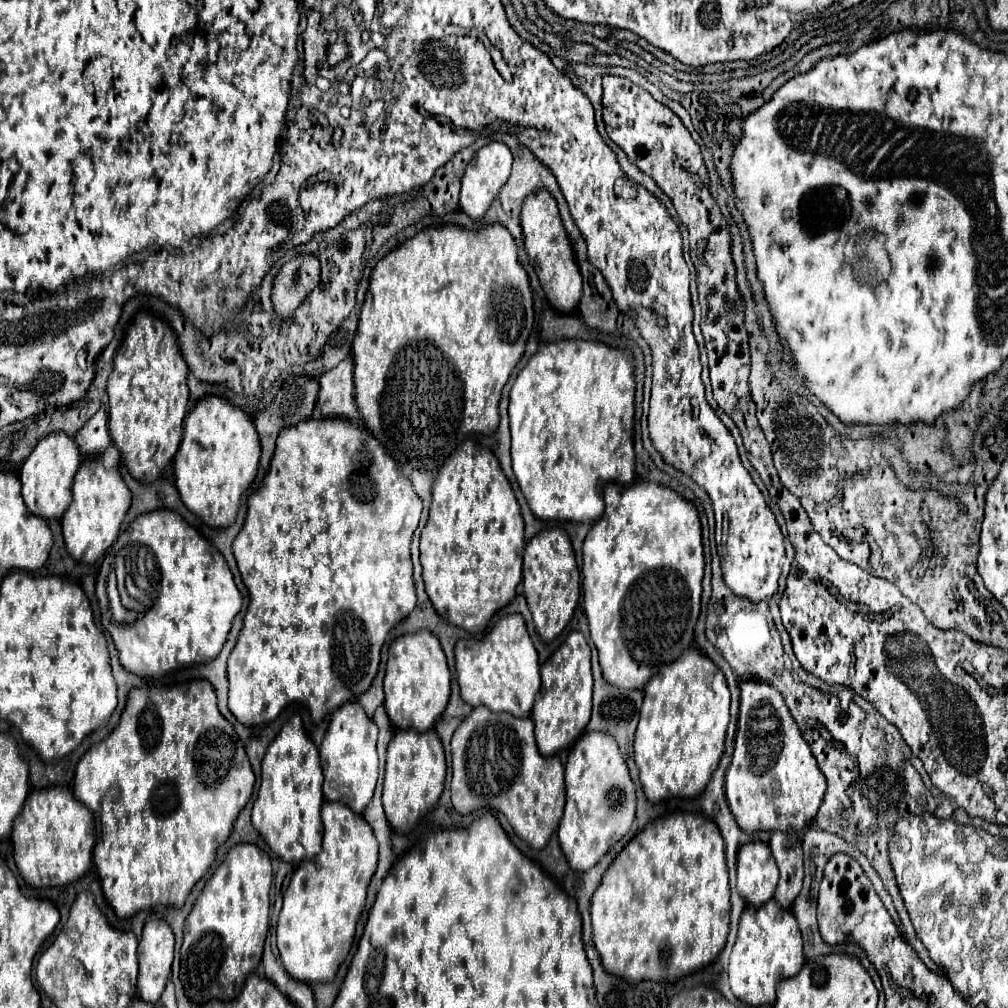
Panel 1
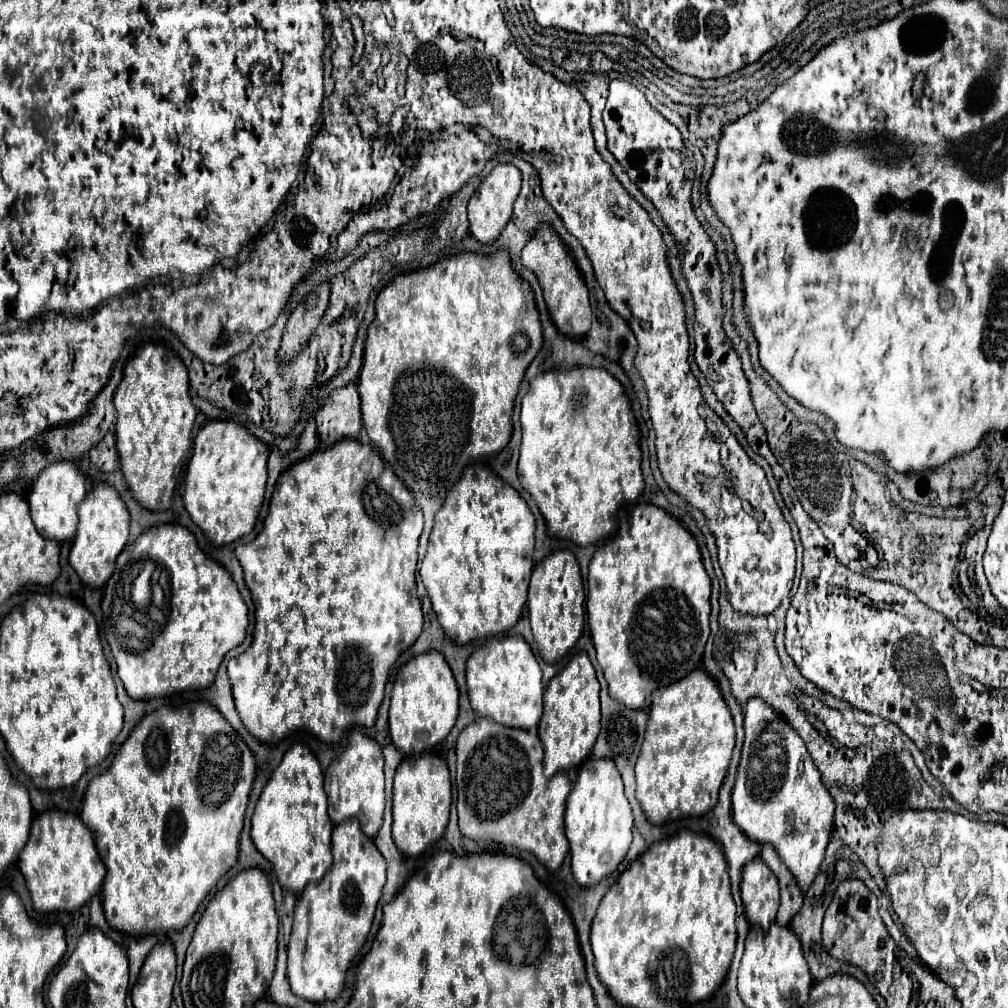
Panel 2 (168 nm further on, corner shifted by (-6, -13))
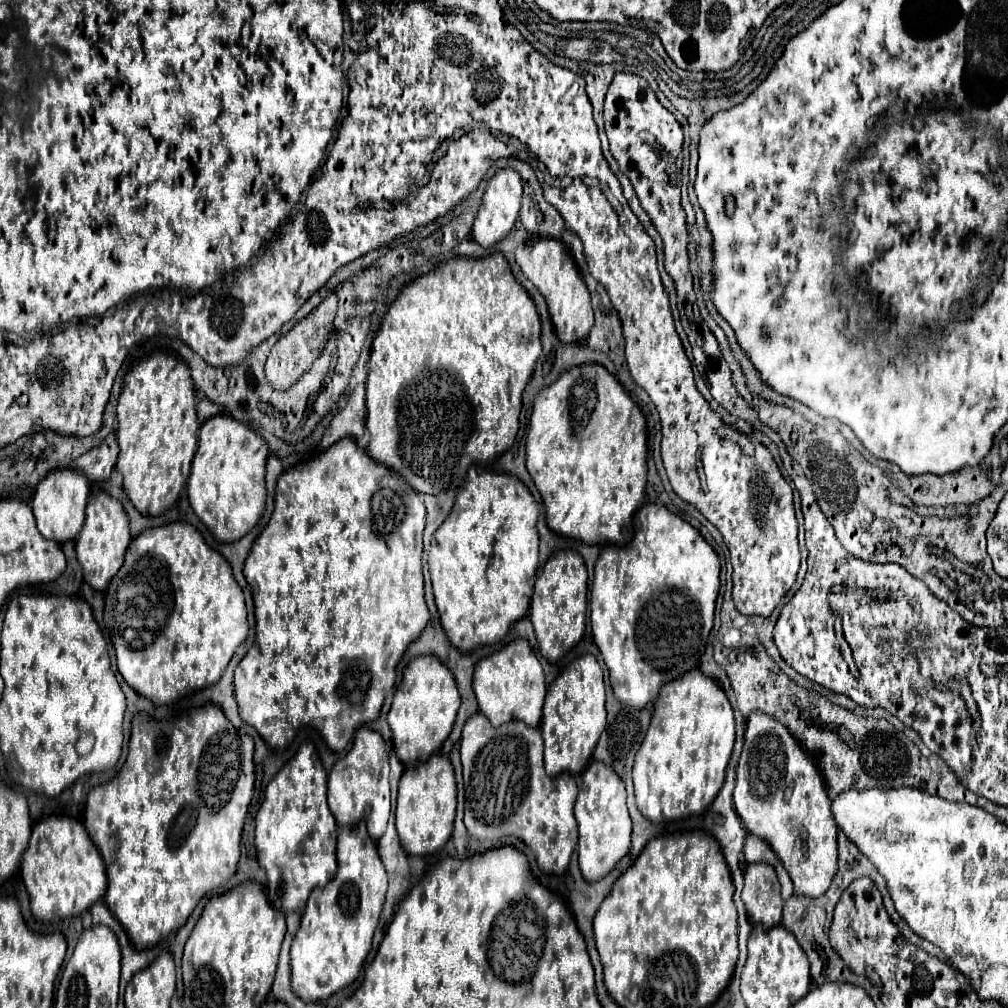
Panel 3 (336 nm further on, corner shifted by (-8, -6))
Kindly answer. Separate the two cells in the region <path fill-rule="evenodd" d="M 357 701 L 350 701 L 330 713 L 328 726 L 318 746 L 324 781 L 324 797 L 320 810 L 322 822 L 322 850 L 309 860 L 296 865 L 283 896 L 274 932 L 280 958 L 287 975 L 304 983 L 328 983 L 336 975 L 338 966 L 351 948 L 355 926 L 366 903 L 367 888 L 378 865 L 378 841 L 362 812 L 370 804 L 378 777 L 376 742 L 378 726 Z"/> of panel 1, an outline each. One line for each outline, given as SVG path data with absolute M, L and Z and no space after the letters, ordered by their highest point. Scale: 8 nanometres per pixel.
M350 701L332 711L327 718L325 735L318 746L324 776L324 801L343 802L356 814L362 814L370 804L378 780L378 726L363 709L357 701Z
M323 801L320 810L322 822L322 850L309 860L296 865L283 896L278 922L274 932L280 958L287 975L304 983L328 983L336 975L338 966L351 948L355 926L366 903L367 888L378 865L378 841L362 814L352 812L343 802Z

